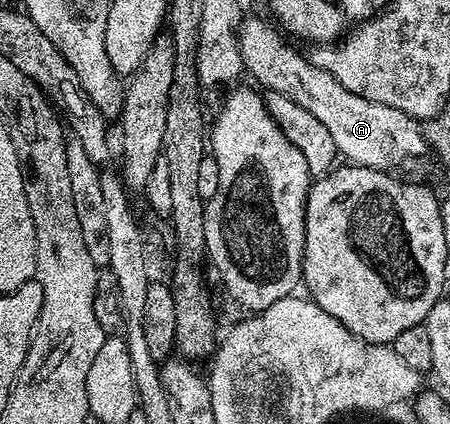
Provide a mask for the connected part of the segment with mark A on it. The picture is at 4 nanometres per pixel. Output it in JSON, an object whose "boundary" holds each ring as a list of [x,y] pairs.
{"boundary":[[[253,16],[243,18],[238,25],[238,43],[245,73],[251,74],[263,91],[280,92],[280,96],[288,96],[288,100],[293,100],[295,104],[300,104],[300,108],[312,112],[312,116],[316,116],[316,120],[320,120],[320,124],[328,128],[332,140],[336,140],[339,155],[350,161],[347,163],[367,170],[394,172],[397,171],[397,166],[404,165],[409,158],[418,158],[422,153],[427,153],[428,138],[423,127],[422,130],[418,127],[421,126],[419,119],[412,118],[409,114],[400,112],[388,104],[373,102],[364,96],[356,96],[356,92],[348,92],[348,88],[344,88],[344,84],[340,84],[336,76],[324,72],[319,66],[312,64],[305,53],[301,54],[296,47],[289,46],[272,27],[266,26],[264,19]]]}

